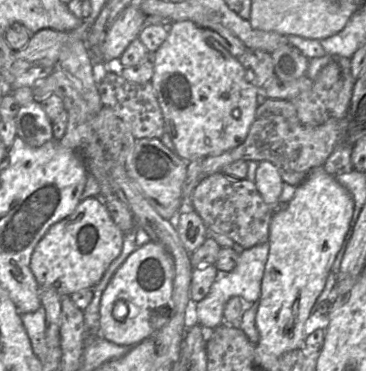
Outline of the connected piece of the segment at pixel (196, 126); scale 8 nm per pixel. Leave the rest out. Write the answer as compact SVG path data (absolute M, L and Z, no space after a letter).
M184 20L170 24L168 30L167 39L151 54L154 64L151 83L162 110L165 131L174 143L175 153L187 162L218 156L236 148L245 141L258 108L258 87L251 82L251 74L220 43L218 35L211 29Z

